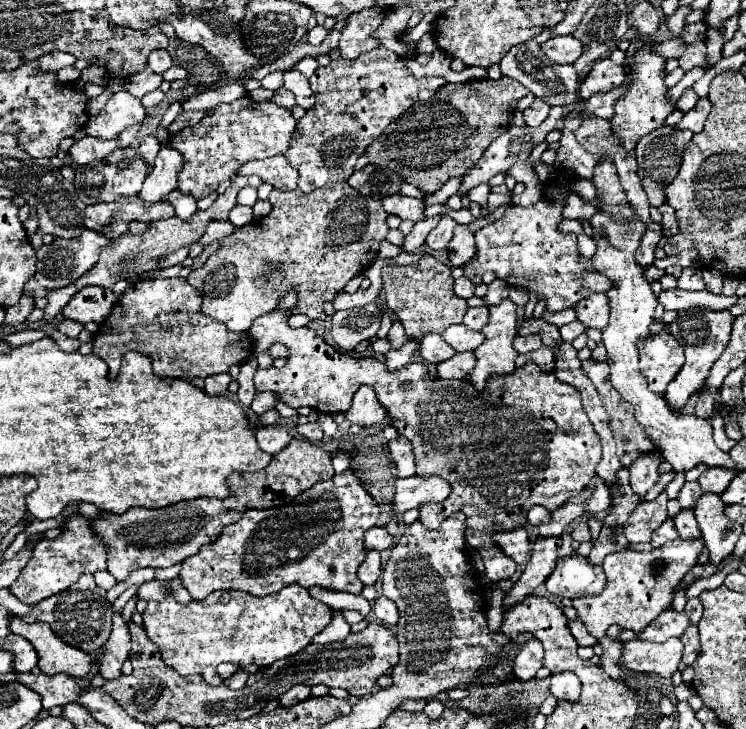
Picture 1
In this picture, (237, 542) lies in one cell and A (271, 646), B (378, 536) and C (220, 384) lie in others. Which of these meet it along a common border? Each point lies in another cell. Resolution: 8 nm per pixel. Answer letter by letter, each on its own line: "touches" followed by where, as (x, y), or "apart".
A: touches (249, 592)
B: touches (364, 536)
C: apart

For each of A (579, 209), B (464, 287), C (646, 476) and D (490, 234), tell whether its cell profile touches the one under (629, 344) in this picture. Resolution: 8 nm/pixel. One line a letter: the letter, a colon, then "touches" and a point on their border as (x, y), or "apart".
A: touches (595, 214)
B: apart
C: touches (659, 454)
D: touches (603, 274)

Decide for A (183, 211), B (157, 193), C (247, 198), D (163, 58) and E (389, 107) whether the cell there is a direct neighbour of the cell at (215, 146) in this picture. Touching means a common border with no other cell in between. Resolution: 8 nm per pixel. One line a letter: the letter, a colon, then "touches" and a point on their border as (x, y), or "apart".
A: touches (187, 192)
B: touches (181, 165)
C: apart
D: apart
E: touches (291, 137)

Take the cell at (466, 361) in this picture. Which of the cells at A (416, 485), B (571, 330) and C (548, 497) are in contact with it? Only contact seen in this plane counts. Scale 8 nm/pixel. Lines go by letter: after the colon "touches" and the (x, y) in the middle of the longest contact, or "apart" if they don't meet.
A: apart
B: apart
C: touches (451, 380)

